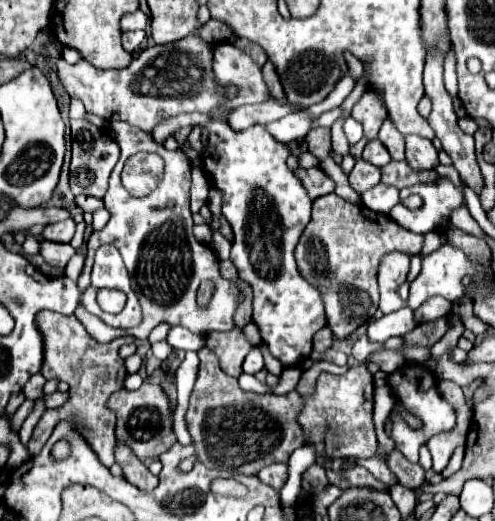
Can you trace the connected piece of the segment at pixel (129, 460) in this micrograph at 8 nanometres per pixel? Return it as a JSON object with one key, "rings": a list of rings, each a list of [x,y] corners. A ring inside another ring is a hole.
{"rings":[[[118,444],[116,446],[116,462],[122,466],[124,476],[130,484],[140,488],[142,492],[150,492],[158,486],[158,478],[152,476],[152,472],[130,452],[130,448]]]}

